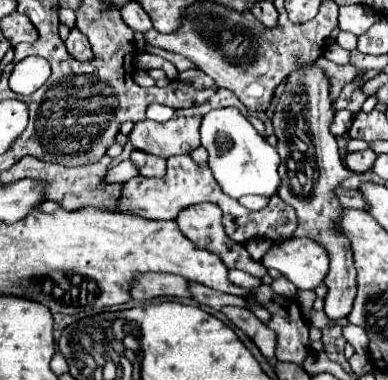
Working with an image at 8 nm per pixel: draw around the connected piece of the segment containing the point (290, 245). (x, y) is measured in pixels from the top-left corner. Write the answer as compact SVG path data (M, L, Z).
M307 237L287 239L285 243L273 245L261 263L281 271L299 289L315 289L323 283L329 271L327 251L323 251L323 245Z

